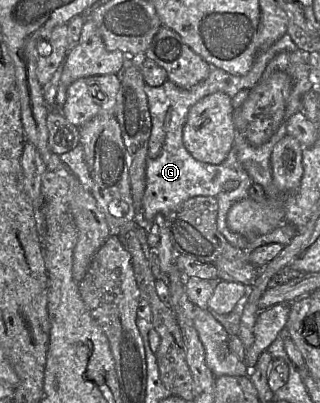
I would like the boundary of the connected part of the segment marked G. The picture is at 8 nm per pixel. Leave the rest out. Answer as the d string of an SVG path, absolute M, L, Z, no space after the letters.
M285 33L256 57L251 69L245 75L232 75L222 69L210 66L208 77L188 89L179 88L169 80L157 87L144 85L152 124L146 158L146 188L139 211L139 219L144 225L149 224L158 213L168 215L170 211L190 198L210 196L214 197L218 203L217 229L231 245L244 251L252 251L270 243L286 246L291 242L297 229L287 222L283 222L265 235L242 235L231 231L226 222L227 213L234 203L248 197L248 189L253 181L239 162L233 146L222 163L217 165L204 163L193 158L186 150L182 133L188 112L196 102L216 92L225 93L233 98L243 89L252 89L260 81L266 65L275 55L281 52L293 52L296 49L290 36Z

